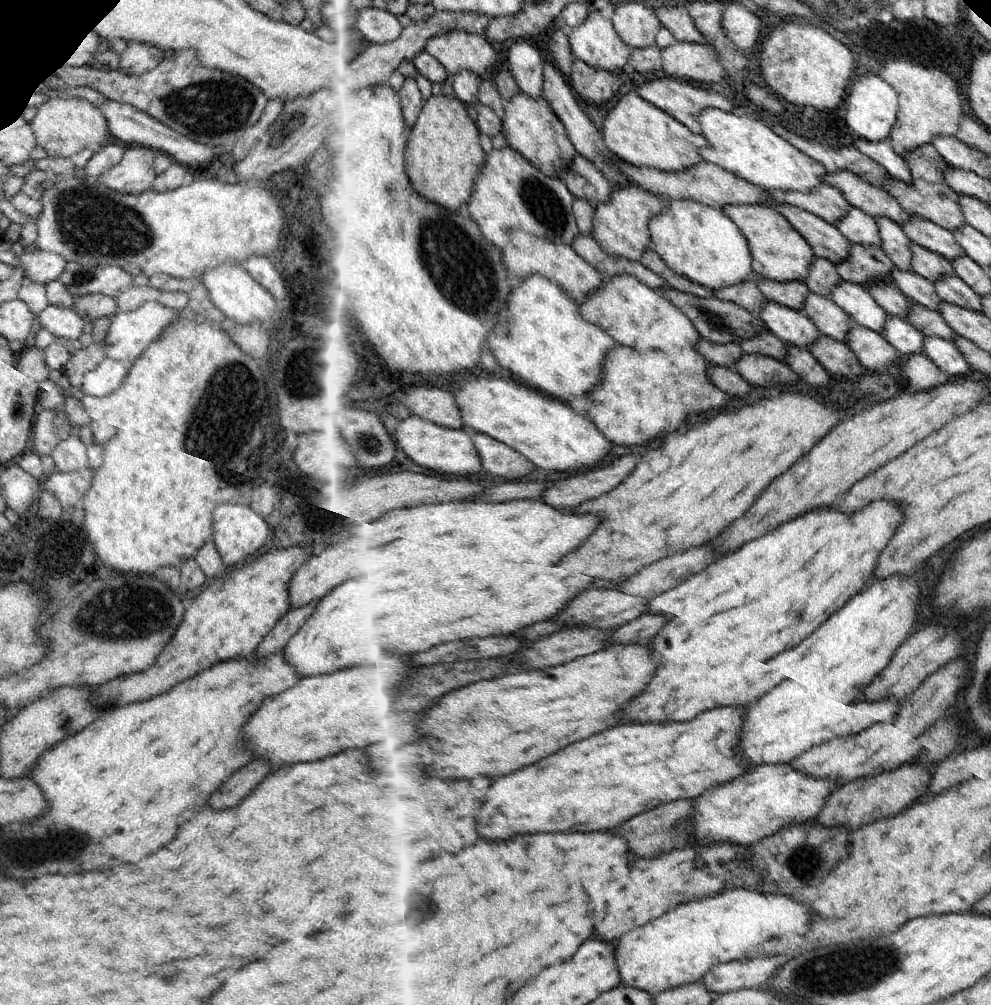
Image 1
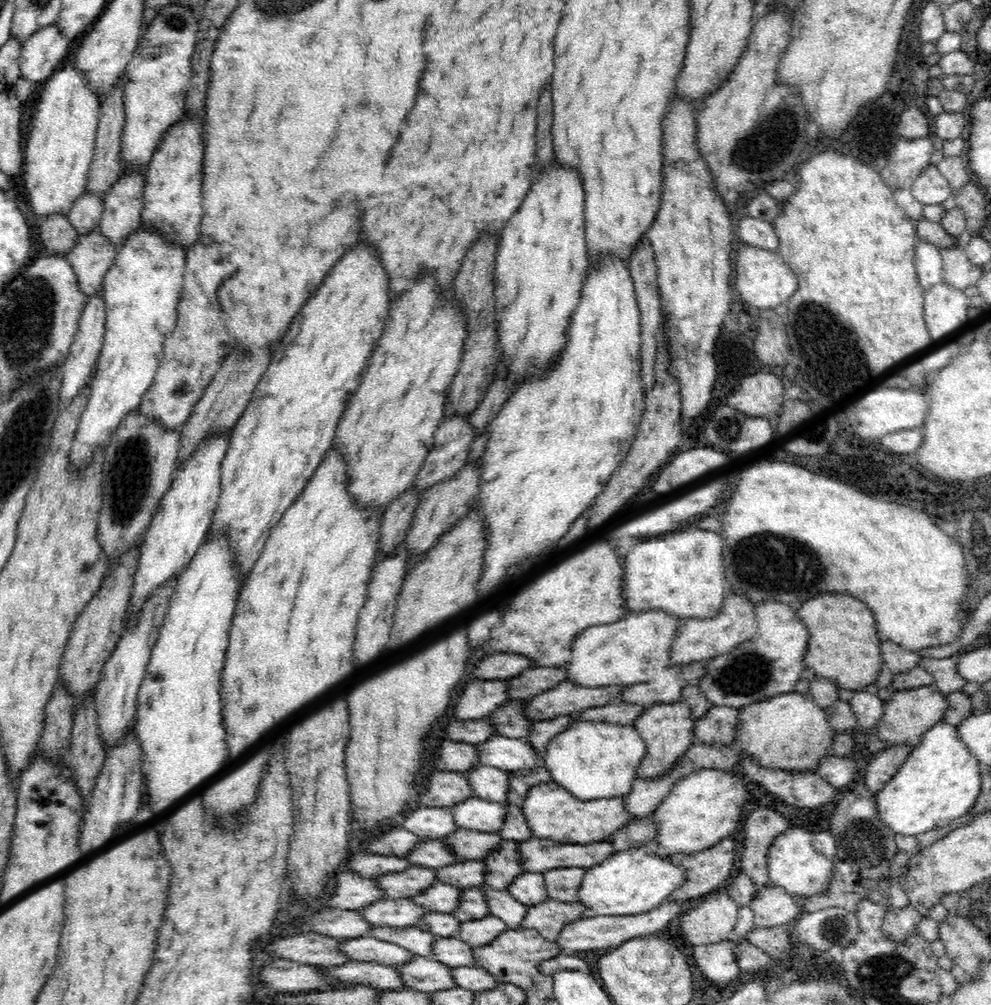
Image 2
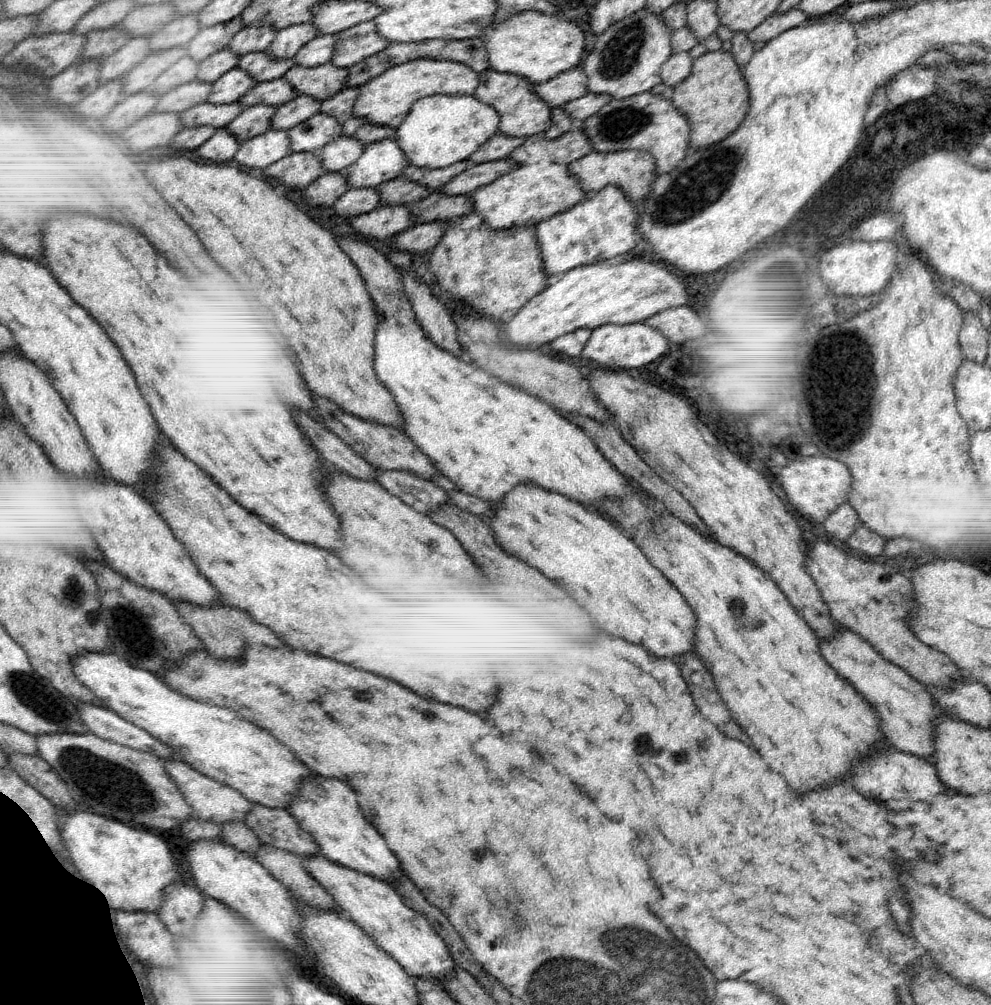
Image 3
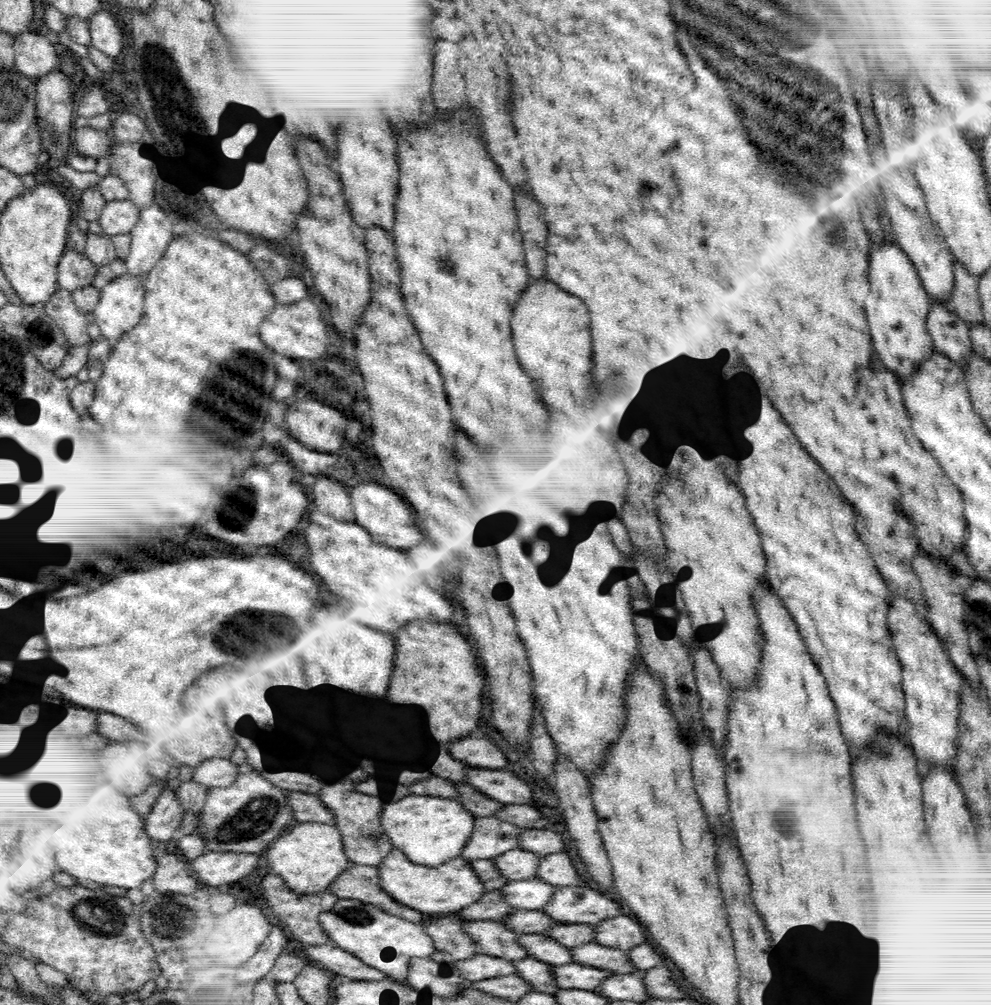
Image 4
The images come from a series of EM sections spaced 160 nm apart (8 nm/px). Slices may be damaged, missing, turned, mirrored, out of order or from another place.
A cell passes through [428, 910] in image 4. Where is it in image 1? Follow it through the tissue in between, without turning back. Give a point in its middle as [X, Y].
[780, 252]

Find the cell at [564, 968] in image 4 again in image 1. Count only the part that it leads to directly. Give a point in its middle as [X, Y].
[954, 289]

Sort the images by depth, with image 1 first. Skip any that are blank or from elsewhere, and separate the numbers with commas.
1, 2, 3, 4

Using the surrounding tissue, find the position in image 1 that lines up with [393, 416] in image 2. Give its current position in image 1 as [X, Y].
[619, 684]

